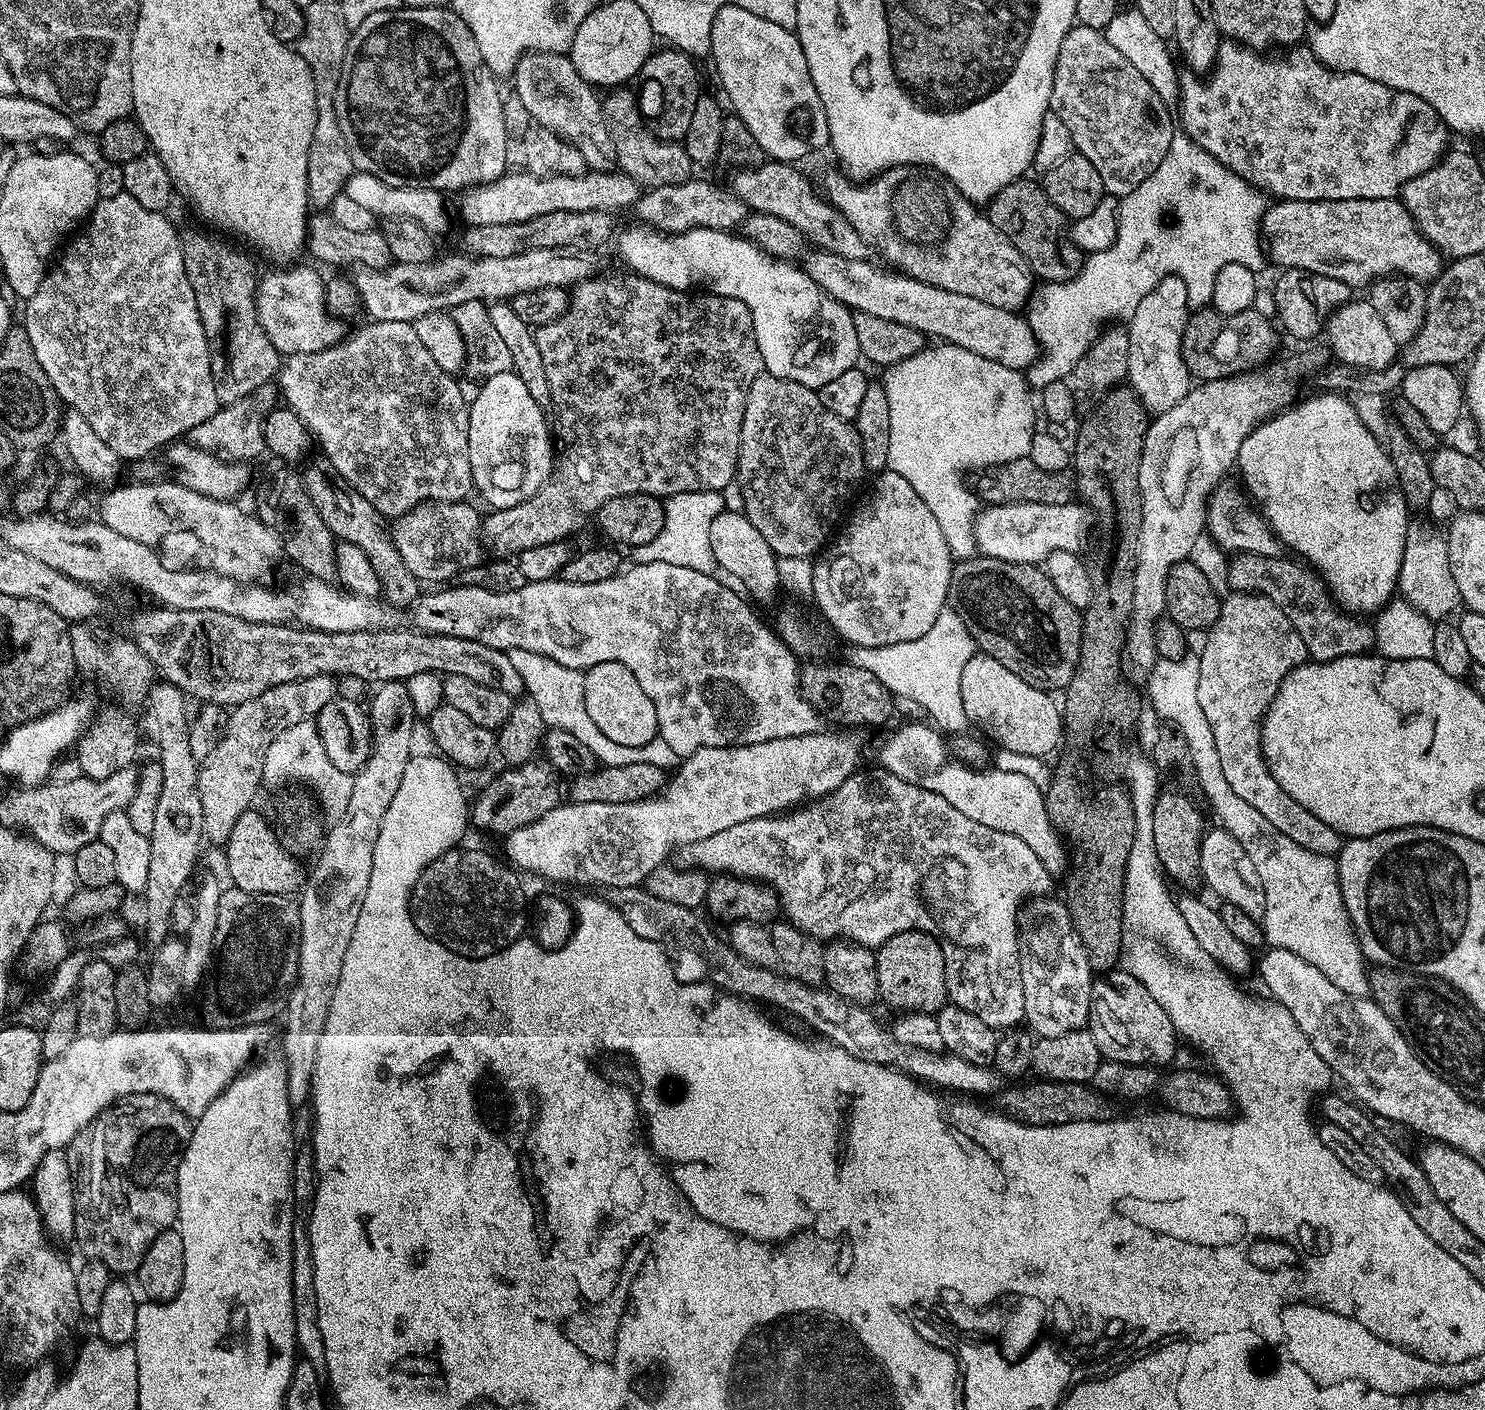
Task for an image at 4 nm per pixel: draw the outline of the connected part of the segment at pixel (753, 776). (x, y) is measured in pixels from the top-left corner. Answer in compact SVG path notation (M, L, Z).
M821 730L794 738L774 738L770 742L691 752L679 761L680 769L673 776L671 773L661 791L638 802L561 802L542 814L542 818L507 833L503 837L503 859L521 873L533 872L536 876L561 880L564 884L601 884L604 890L635 888L669 859L671 848L679 850L690 842L702 842L702 838L710 838L710 834L719 834L729 826L738 826L738 822L775 816L805 802L829 796L857 771L859 764L856 763L860 760L860 748L855 738L843 736L840 730L832 731L836 732Z

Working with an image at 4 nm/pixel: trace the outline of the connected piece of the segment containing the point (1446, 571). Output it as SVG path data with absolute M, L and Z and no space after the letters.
M1409 523L1406 534L1406 546L1402 554L1402 570L1396 583L1399 595L1428 620L1444 622L1462 601L1458 594L1458 586L1454 586L1454 574L1450 574L1450 558L1448 542L1443 531L1440 532L1432 524Z

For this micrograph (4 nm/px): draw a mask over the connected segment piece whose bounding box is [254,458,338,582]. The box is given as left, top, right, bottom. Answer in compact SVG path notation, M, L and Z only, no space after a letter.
M272 458L260 476L260 485L256 488L255 515L261 522L270 526L280 536L280 547L285 557L289 556L304 576L313 576L319 580L335 581L337 539L332 531L318 518L310 494L306 494L299 471L287 460Z

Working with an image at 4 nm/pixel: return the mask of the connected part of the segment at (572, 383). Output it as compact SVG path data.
M597 274L583 280L578 285L571 289L568 298L568 308L554 322L550 322L546 326L535 329L535 336L538 344L539 353L542 354L543 369L546 370L546 381L549 387L549 398L551 400L550 412L556 415L556 424L560 427L560 440L568 449L564 453L559 453L558 463L555 465L554 471L543 486L528 500L518 502L518 506L510 506L509 508L497 508L489 511L483 517L480 526L481 541L489 553L496 558L515 558L522 550L530 550L530 546L538 546L542 542L558 542L559 540L568 540L571 537L571 532L579 530L586 516L591 517L598 511L606 502L610 502L610 498L622 498L626 494L650 494L667 498L674 494L682 494L683 492L718 492L723 493L724 487L733 483L736 478L736 463L738 462L738 446L740 445L740 435L742 434L742 414L746 410L746 398L750 394L750 386L754 386L754 378L758 378L764 372L764 363L762 362L762 354L758 350L758 338L754 334L754 318L750 314L750 310L746 306L746 302L742 302L733 296L714 296L711 294L700 294L704 296L692 296L691 291L681 290L679 288L668 288L664 284L659 284L648 279L647 276L638 276L635 274L627 274L628 276L603 276Z

